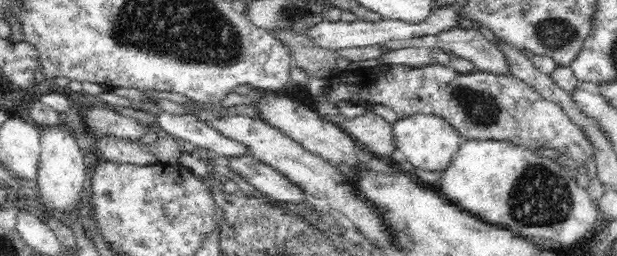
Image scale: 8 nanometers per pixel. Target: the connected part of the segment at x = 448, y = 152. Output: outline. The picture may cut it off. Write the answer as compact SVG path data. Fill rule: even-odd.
M417 114L406 118L400 118L393 124L393 131L396 141L396 149L403 153L410 169L419 168L425 171L445 171L451 160L456 155L460 143L463 141L462 135L446 119L434 115Z

